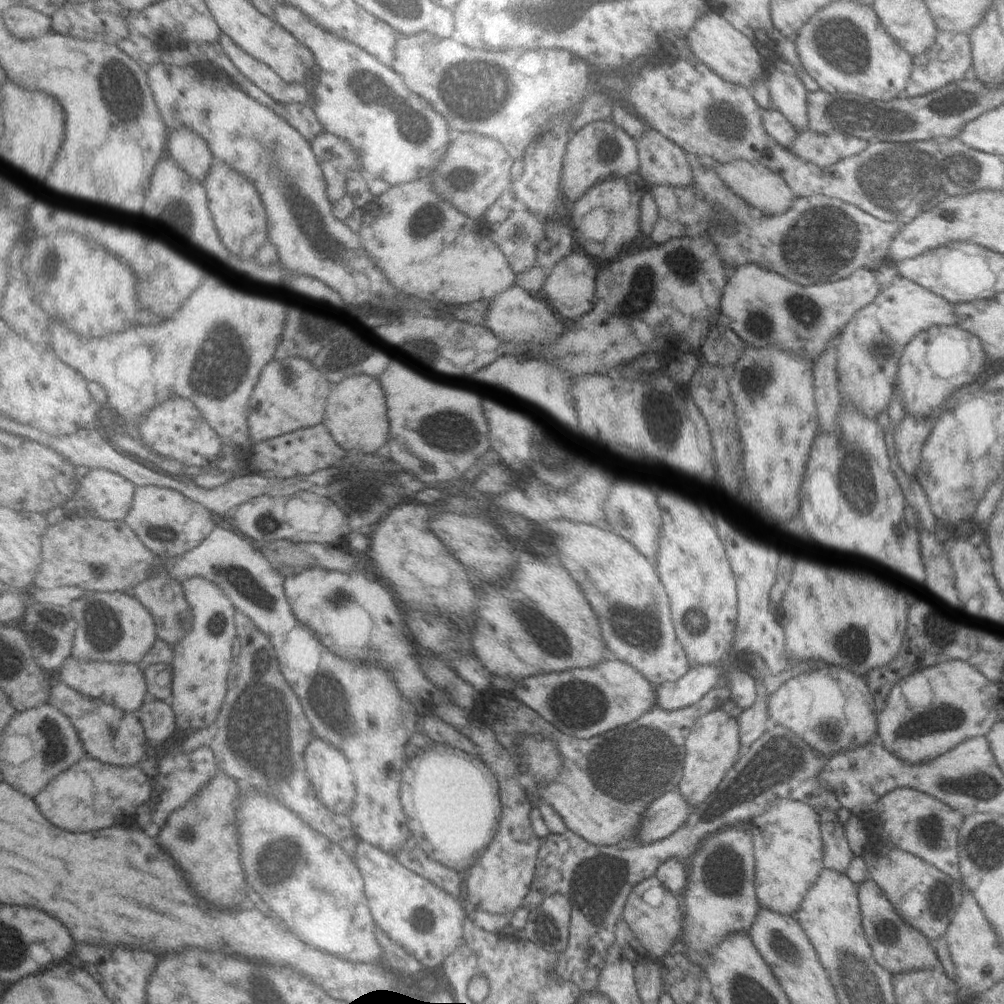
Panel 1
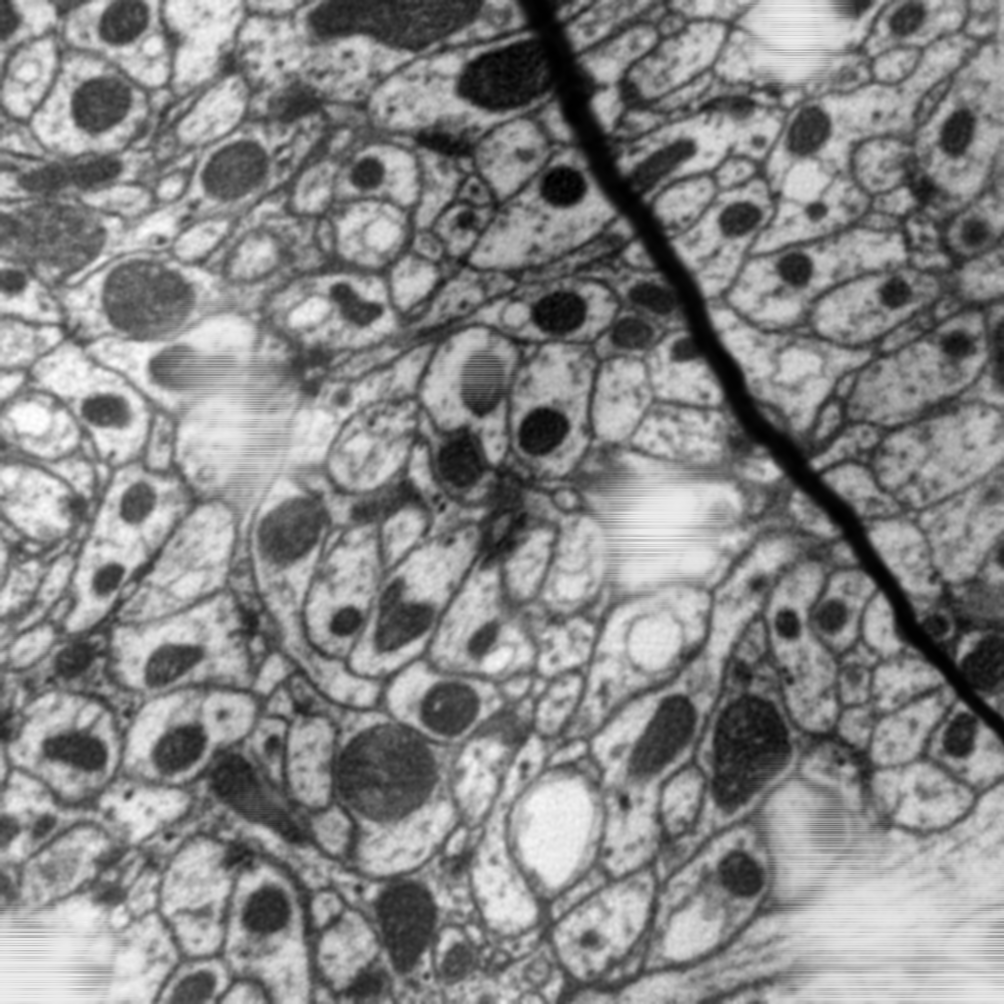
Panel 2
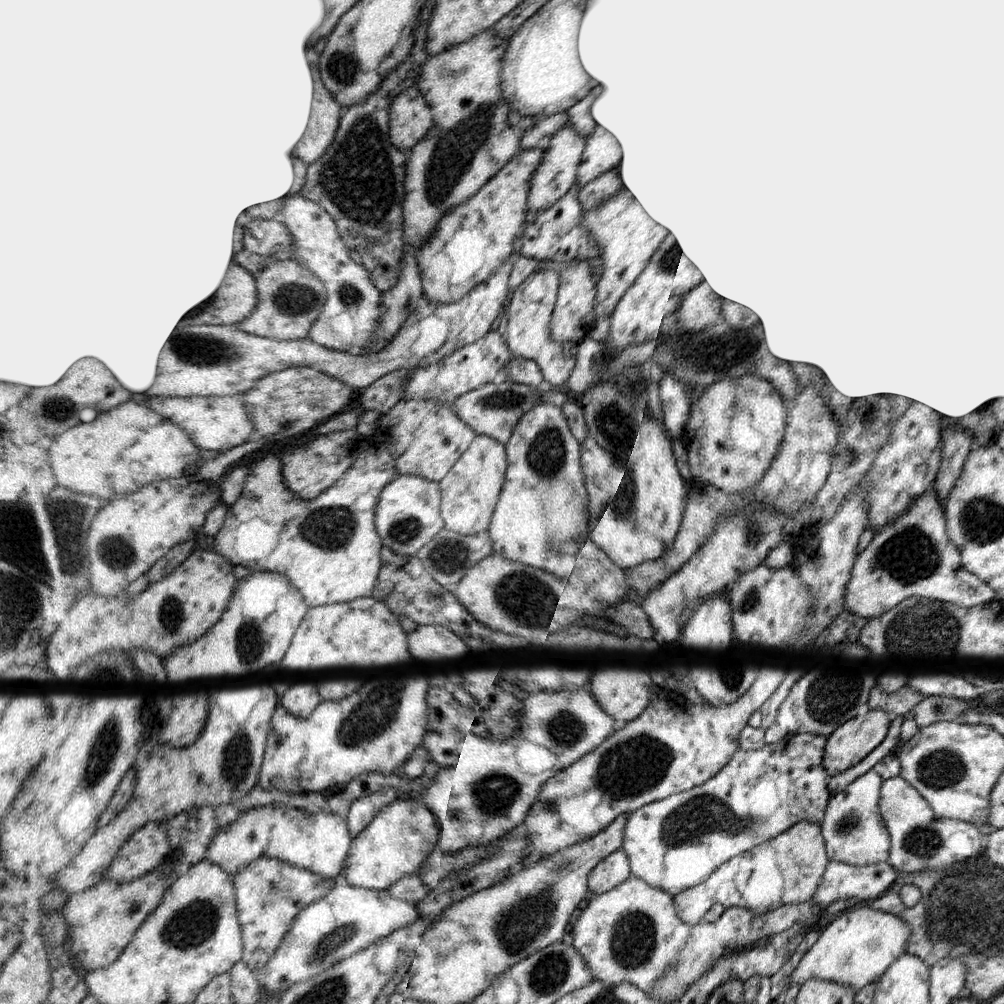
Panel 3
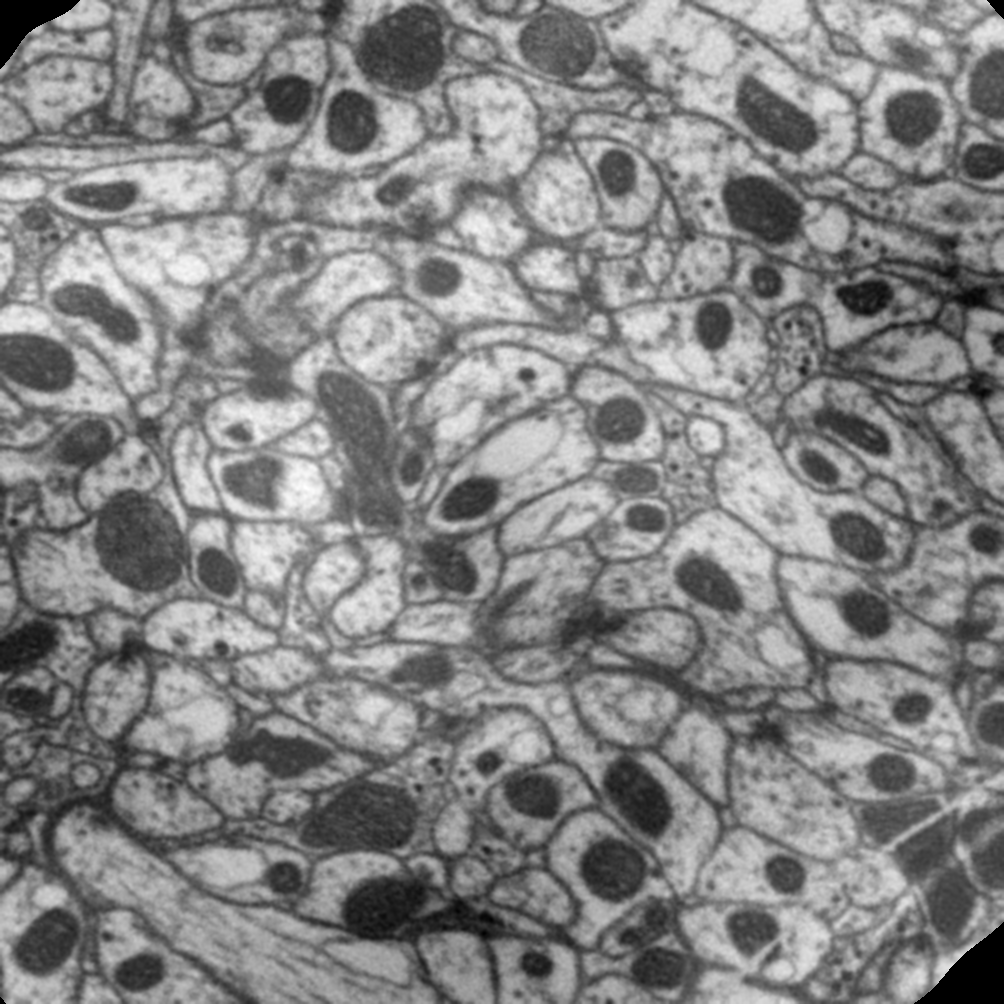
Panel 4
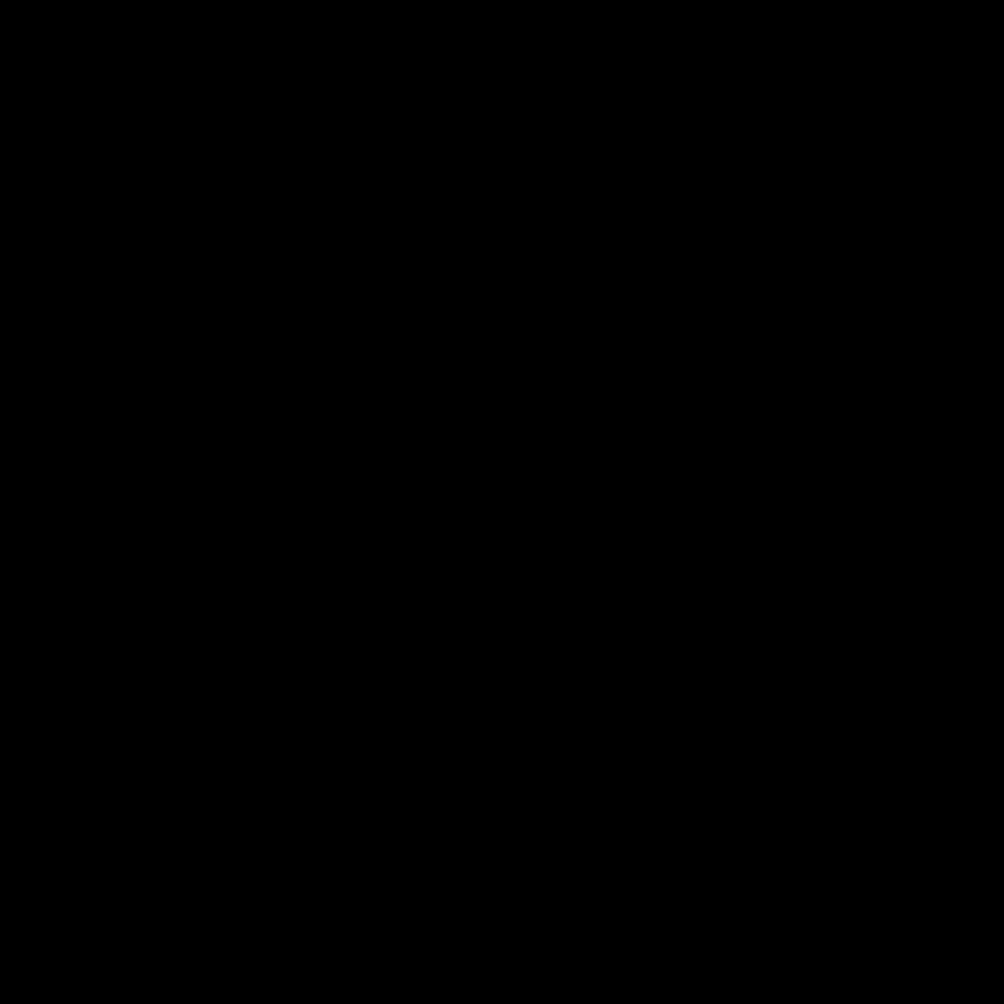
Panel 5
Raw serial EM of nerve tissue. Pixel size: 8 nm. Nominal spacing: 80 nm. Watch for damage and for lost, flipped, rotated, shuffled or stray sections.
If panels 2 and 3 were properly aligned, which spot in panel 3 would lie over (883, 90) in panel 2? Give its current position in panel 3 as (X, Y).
(161, 816)

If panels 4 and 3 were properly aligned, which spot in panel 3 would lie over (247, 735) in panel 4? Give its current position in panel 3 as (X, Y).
(505, 110)

